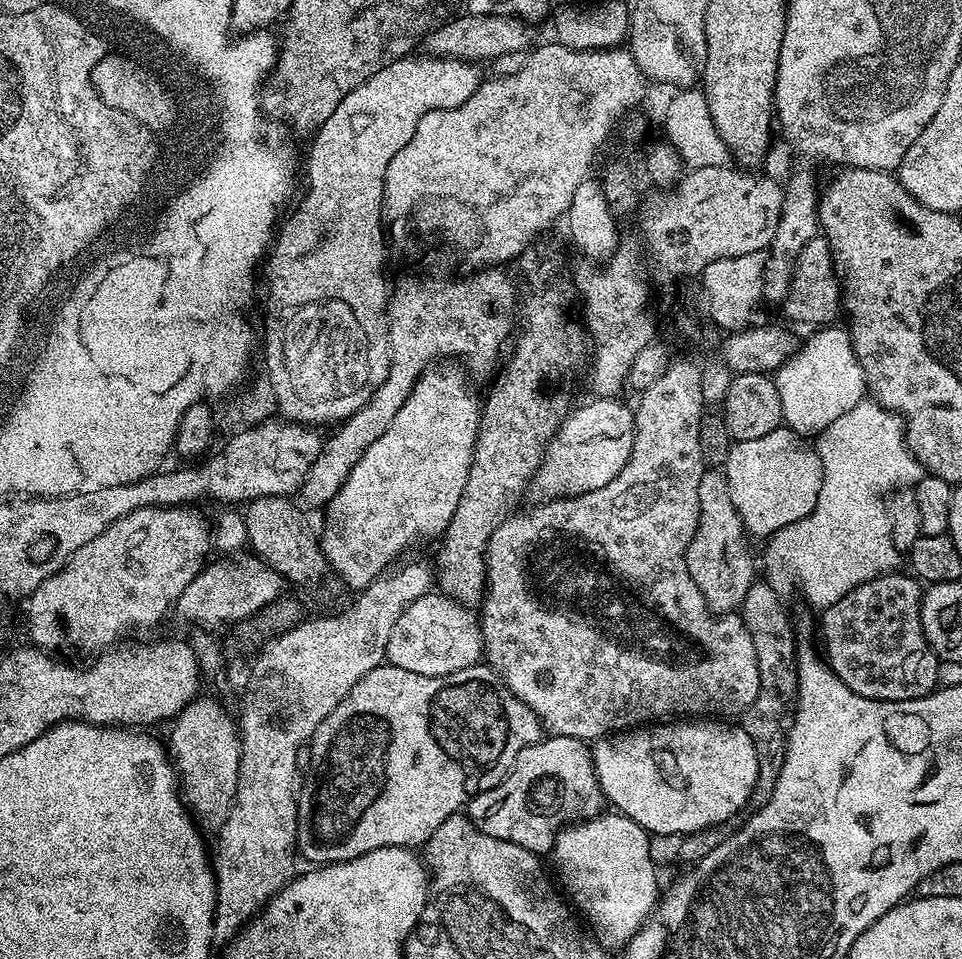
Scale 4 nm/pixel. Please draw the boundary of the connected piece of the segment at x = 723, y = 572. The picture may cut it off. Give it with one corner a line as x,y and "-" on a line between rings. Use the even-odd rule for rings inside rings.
705,470
702,482
698,482
698,526
686,550
686,570
690,570
694,586
702,590
702,598
706,598
706,606
714,614
737,611
746,598
746,590
754,583
747,542
742,518
734,510
734,502
730,502
723,471

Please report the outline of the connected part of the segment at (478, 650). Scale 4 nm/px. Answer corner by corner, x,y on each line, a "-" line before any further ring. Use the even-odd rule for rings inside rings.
436,590
411,600
388,635
387,663
410,670
410,674
427,676
454,674
481,663
484,650
481,625
477,617
475,620
464,612
467,611
456,601

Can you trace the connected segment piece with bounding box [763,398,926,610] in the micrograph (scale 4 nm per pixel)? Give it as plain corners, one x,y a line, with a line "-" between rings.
863,398
853,409
834,419
819,434
814,447
820,455
818,502
806,518
787,524
767,537
763,575
779,594
786,594
797,584
801,594
813,604
811,607
823,610
862,582
901,567
902,554
892,541
886,497
901,486
915,485
926,474
926,469
912,456
904,440
904,421
871,398

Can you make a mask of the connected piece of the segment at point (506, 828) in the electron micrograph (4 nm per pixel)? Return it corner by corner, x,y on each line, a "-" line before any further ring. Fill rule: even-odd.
549,735
536,744
525,746
498,787
487,788
472,797
466,805
466,815
478,830
482,830
482,834
490,834
490,838
514,842
537,854
548,854
551,853
552,846
556,843
556,834
561,828
573,822
592,820
601,815
605,808
606,797
600,789
596,768
592,765
589,745
569,736

